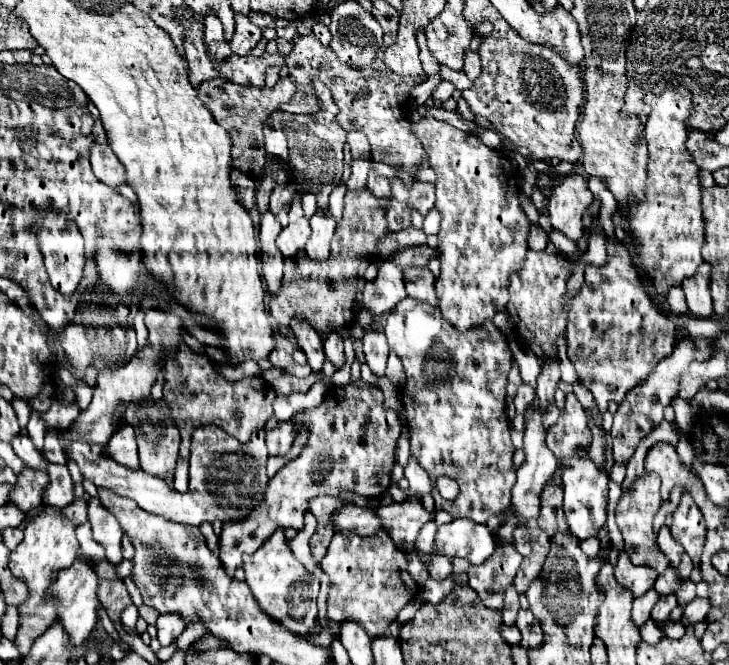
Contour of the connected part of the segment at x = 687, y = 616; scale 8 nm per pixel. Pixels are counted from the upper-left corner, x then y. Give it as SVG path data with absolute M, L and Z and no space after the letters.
M694 598L690 604L684 606L684 612L682 612L682 624L688 628L688 626L692 626L692 624L704 620L708 610L710 610L708 598Z

